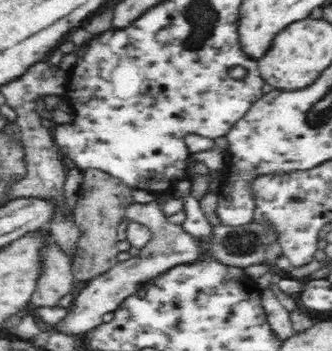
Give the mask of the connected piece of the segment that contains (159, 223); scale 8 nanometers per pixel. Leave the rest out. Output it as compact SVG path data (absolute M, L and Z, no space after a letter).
M155 200L148 203L128 203L125 211L125 218L144 224L152 231L150 241L140 249L140 254L135 258L130 257L124 262L119 261L104 274L90 280L76 293L72 308L68 309L66 317L60 324L53 326L52 330L67 335L96 330L103 323L104 315L118 310L122 303L126 303L131 296L138 295L152 280L166 275L176 267L196 264L198 260L213 259L225 267L232 266L242 269L254 266L254 264L264 264L267 246L278 243L280 238L276 225L272 225L268 221L253 220L238 227L214 224L208 238L200 239L192 233L186 232L179 221L174 219L169 221Z

